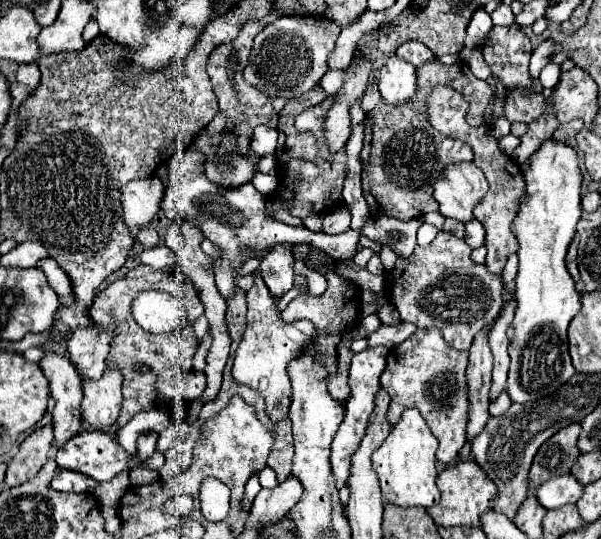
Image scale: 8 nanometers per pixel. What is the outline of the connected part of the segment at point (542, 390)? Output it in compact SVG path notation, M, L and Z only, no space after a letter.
M555 139L545 141L537 155L533 155L531 165L523 169L525 181L527 181L527 195L521 201L519 215L513 223L513 233L519 239L519 275L515 279L515 299L517 299L517 313L515 319L507 331L509 337L509 357L511 357L511 369L509 369L509 381L507 381L507 393L515 403L527 403L535 401L541 395L553 393L559 385L563 385L573 373L571 355L567 349L567 327L571 319L581 309L581 295L575 291L575 281L571 279L571 273L567 269L565 257L569 243L575 235L577 221L581 217L581 169L579 159L573 147L565 143L557 143Z

